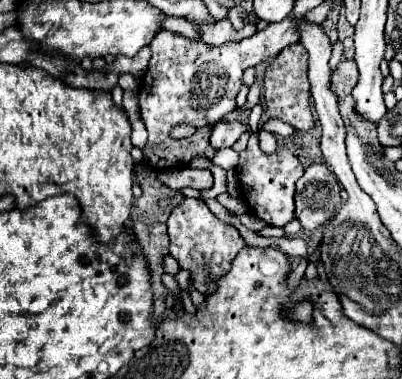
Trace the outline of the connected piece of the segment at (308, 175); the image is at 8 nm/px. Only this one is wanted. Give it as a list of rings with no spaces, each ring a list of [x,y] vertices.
[[[310,165],[296,183],[296,219],[306,231],[316,231],[336,215],[340,185],[326,165]]]

